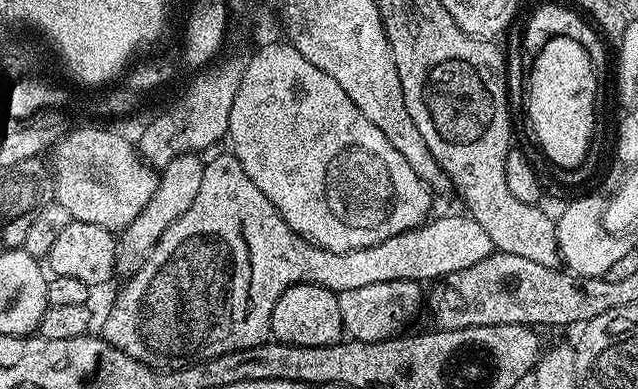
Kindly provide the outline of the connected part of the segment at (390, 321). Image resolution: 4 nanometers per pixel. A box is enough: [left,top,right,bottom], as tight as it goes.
[339,279,423,341]

